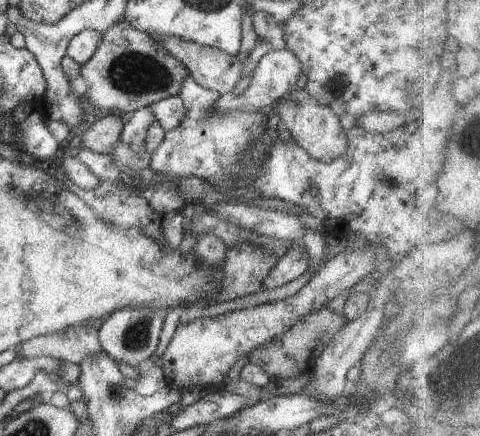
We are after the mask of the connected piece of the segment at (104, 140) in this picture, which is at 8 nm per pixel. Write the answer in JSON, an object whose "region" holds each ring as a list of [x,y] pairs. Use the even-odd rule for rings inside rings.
{"region":[[[116,113],[101,114],[97,121],[81,135],[84,148],[110,155],[114,145],[119,141],[123,124],[122,118]]]}

